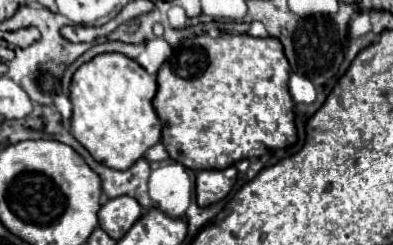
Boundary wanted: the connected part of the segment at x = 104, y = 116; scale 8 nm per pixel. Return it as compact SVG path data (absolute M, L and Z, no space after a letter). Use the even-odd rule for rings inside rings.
M116 52L98 54L90 62L82 64L76 70L76 74L72 76L72 86L70 86L70 100L72 100L70 132L72 132L72 136L100 164L106 164L108 168L114 168L114 170L130 168L130 164L140 160L148 148L152 148L154 144L158 144L162 140L162 124L152 106L156 90L158 90L156 76L150 76L136 60L130 60L128 56L116 54Z

